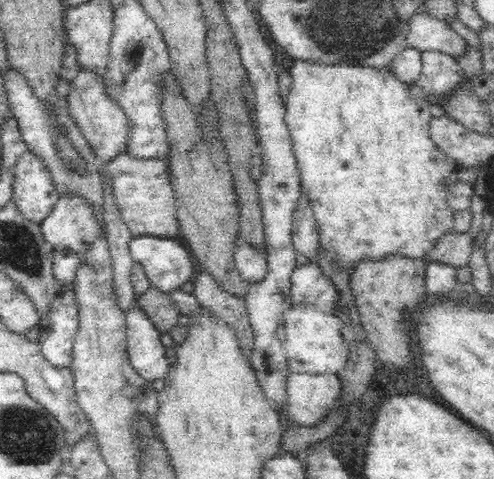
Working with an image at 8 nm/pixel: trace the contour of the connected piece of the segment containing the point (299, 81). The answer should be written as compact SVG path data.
M289 58L287 60L287 72L291 74L293 82L291 88L287 92L285 98L285 122L289 128L289 136L293 142L293 152L297 156L297 168L301 172L301 184L309 190L309 200L311 206L315 210L315 218L319 224L319 236L323 242L323 248L333 248L337 256L341 256L341 262L351 266L371 254L371 256L381 256L385 252L399 252L399 254L409 254L409 256L421 256L425 254L425 250L433 244L433 240L447 232L447 230L455 230L455 222L453 222L453 214L455 210L449 206L447 200L447 192L449 186L457 180L455 174L459 170L457 160L451 158L451 154L447 154L433 138L431 138L431 124L433 124L433 110L437 110L427 98L419 86L411 84L411 82L403 82L391 66L361 66L361 64L341 64L341 62L331 62L331 64L321 64L321 62L313 62L313 60L305 60L305 58Z

